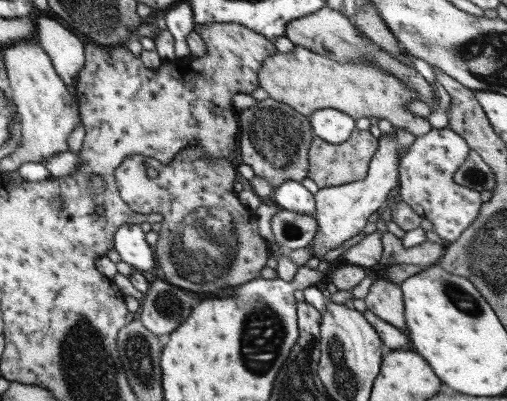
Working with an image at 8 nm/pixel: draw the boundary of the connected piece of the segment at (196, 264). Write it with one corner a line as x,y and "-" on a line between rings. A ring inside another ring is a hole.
188,147
180,151
176,157
172,157
170,163
160,163
156,157
142,157
142,155
128,155
120,167
114,169
114,181
120,193
120,199
124,205
140,215
158,213
164,219
160,221
158,241
154,245
156,263
160,267
160,279
166,283
180,287
184,291
196,291
196,293
218,293
220,289
234,289
242,287
244,283
250,283
260,277
262,267
266,267
268,243
262,235
258,235
256,229
256,215
248,207
242,207
236,199
234,185
234,169
228,159
218,161
206,161
202,159
202,149
-
154,169
156,177
148,177
146,171

